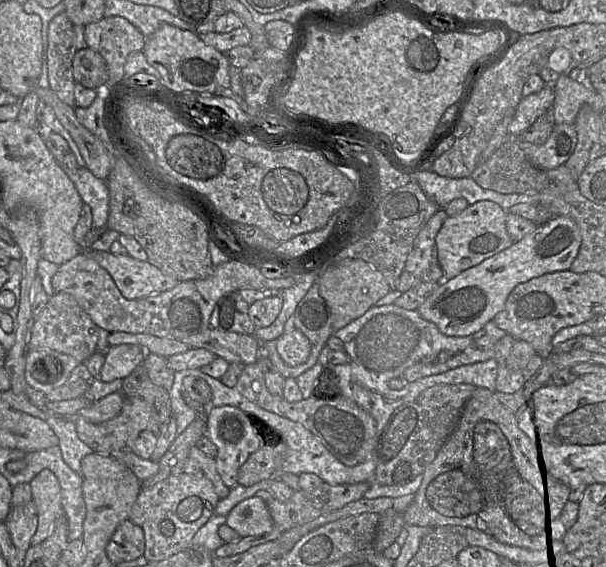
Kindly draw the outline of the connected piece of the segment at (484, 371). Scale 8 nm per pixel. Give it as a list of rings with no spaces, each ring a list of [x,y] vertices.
[[[396,304],[373,306],[364,315],[339,329],[338,332],[335,331],[334,334],[345,343],[345,352],[350,358],[347,364],[329,366],[334,367],[334,371],[338,375],[340,395],[353,400],[374,418],[377,427],[377,443],[393,412],[399,406],[414,400],[428,388],[440,384],[466,383],[472,384],[476,387],[487,388],[493,392],[497,391],[496,380],[499,364],[495,359],[463,365],[444,373],[427,376],[416,381],[409,382],[401,390],[393,390],[390,387],[390,380],[402,377],[407,368],[422,361],[426,357],[430,357],[444,350],[459,353],[475,346],[474,336],[447,336],[443,334],[435,324],[422,318],[417,310],[406,310]]]

